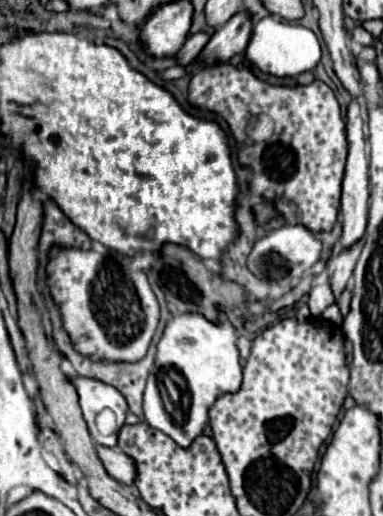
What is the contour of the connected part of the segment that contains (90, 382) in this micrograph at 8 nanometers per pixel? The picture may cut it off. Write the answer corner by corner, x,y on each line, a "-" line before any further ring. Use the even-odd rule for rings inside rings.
71,379
77,387
79,393
79,403
83,409
83,417
89,425
89,433
91,437
105,447
115,447
117,445
117,433
119,429
125,425
125,417
129,413
129,405
125,401
125,397
111,385
105,385
97,379
-
103,409
113,409
113,413
117,415
117,429
113,435
101,435
97,425
95,425
95,417
103,411

